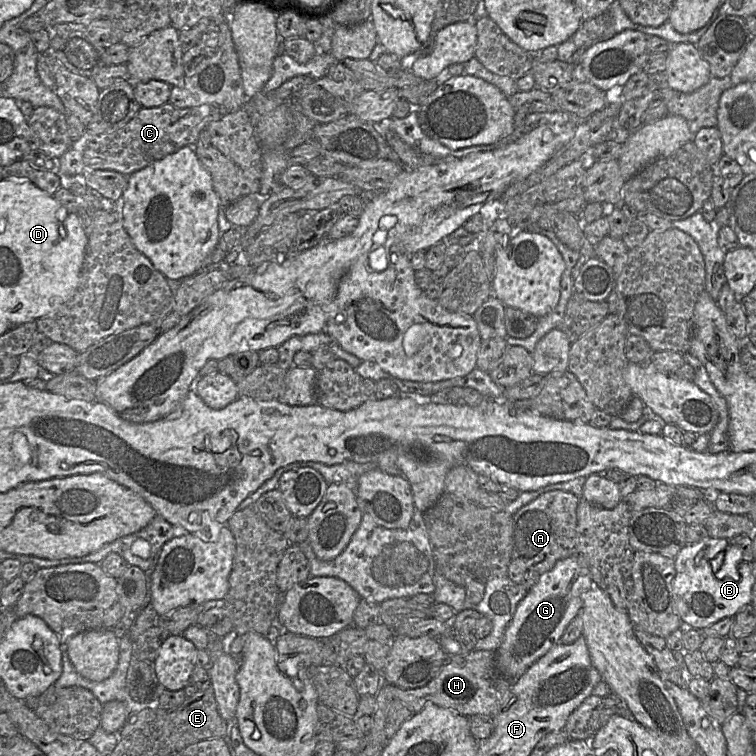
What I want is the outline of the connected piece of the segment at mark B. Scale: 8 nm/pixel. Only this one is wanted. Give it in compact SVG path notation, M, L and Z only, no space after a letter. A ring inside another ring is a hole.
M707 537L685 545L675 559L676 574L673 580L674 602L681 598L687 605L687 613L681 617L683 625L704 630L716 622L735 615L752 601L754 577L752 563L743 561L742 549L731 544L730 539ZM724 551L720 569L713 573L710 560Z

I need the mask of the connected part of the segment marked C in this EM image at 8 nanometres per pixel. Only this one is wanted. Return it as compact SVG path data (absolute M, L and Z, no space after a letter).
M167 102L159 107L141 107L122 128L112 133L94 134L85 131L58 159L59 174L85 175L95 170L113 170L124 175L148 166L184 146L194 146L209 122L222 116L210 106L178 108Z

